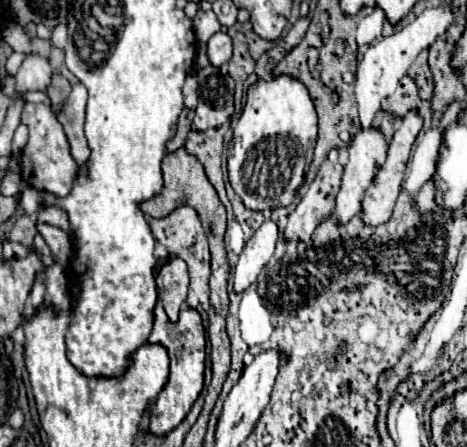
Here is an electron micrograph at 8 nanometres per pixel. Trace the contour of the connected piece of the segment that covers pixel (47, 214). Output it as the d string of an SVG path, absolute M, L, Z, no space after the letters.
M47 207L47 209L43 209L43 211L37 213L35 219L37 219L37 223L49 223L49 225L55 225L55 227L71 233L69 219L67 219L65 211L61 211L59 207Z

